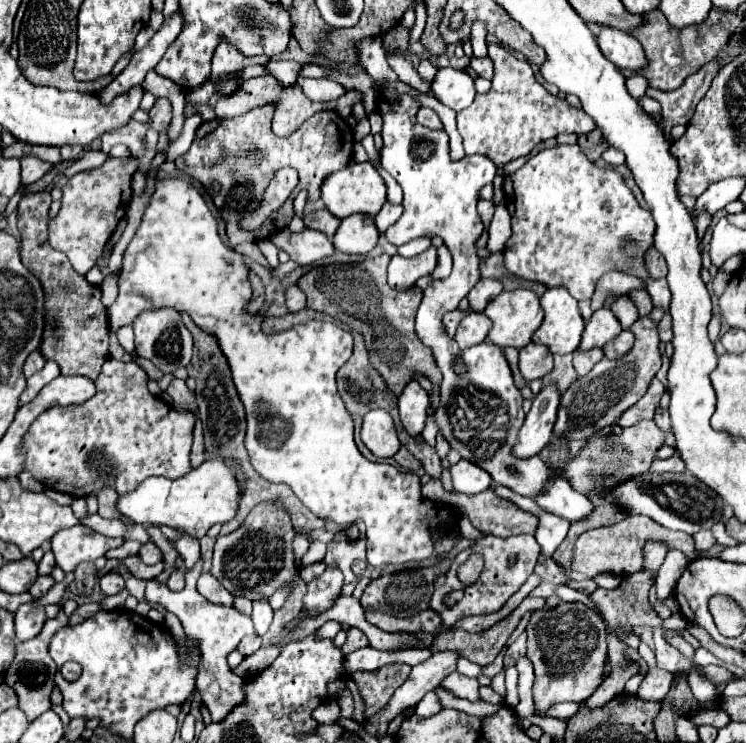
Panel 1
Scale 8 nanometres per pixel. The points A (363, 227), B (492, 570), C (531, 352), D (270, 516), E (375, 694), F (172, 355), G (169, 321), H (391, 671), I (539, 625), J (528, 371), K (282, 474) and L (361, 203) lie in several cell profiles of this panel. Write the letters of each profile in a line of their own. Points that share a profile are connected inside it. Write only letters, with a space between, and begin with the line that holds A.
A
B
C J
D
E H
F G
I
K
L

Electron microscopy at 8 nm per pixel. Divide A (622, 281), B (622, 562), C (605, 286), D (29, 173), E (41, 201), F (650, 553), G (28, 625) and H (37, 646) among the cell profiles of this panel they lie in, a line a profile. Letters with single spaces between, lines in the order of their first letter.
A C
B
D
E
F
G
H

